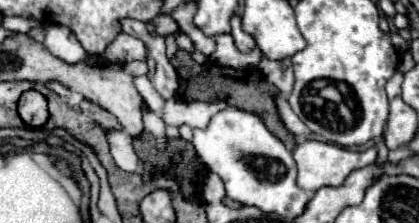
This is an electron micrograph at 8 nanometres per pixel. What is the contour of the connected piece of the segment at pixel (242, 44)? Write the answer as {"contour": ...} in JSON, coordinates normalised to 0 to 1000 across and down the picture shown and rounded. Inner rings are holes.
{"contour":[[[554,72],[549,108],[554,108],[554,161],[558,161],[558,188],[563,188],[563,215],[568,215],[573,233],[601,233],[601,224],[611,215],[611,188],[606,188],[601,161],[592,161],[592,152],[578,135],[578,117],[573,117],[573,72]]]}

